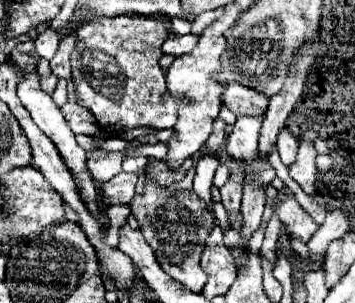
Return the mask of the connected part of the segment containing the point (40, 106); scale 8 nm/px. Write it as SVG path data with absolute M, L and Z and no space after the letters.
M19 73L19 77L21 77L21 81L19 81L17 93L19 93L19 99L21 99L23 107L31 113L33 121L37 123L37 127L55 143L55 147L59 149L59 155L63 157L63 161L67 161L67 169L71 169L71 173L73 173L73 177L75 177L75 185L77 185L79 195L83 197L83 203L87 205L87 209L93 213L93 217L99 215L99 213L95 213L95 209L99 209L99 205L97 205L99 193L97 193L95 183L93 183L93 177L91 177L91 173L89 173L89 169L87 169L87 165L85 165L87 153L77 145L75 135L73 135L73 131L69 129L69 125L65 123L61 109L53 103L53 99L51 99L47 93L41 91L41 87L39 87L39 73L27 75L27 79L23 79L23 73Z

